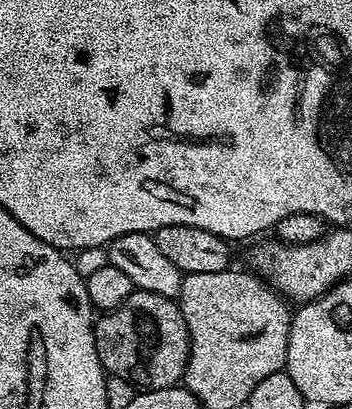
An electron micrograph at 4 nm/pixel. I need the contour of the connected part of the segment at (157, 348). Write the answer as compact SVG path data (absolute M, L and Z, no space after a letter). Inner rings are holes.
M133 291L121 306L95 321L95 345L104 372L152 392L176 387L183 379L191 343L178 303L170 296Z

